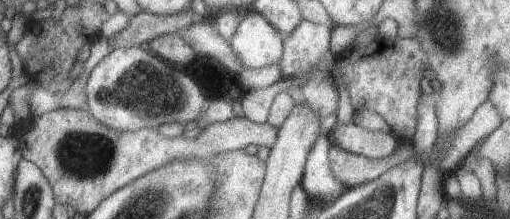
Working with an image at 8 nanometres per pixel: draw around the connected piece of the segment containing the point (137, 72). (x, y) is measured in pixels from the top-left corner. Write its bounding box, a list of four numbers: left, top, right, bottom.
[86,46,207,132]

